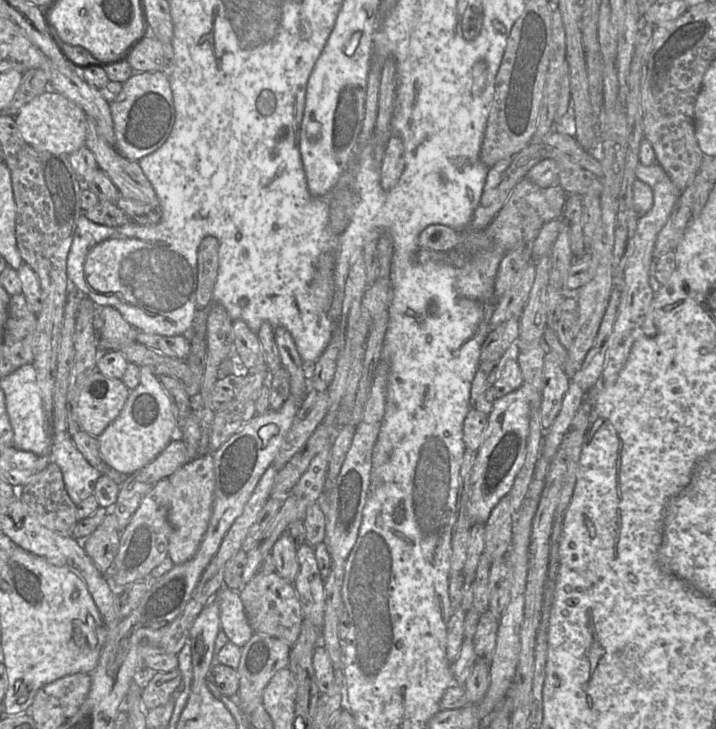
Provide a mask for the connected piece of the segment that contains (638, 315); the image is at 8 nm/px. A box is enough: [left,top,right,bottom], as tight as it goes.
[602,163,681,383]

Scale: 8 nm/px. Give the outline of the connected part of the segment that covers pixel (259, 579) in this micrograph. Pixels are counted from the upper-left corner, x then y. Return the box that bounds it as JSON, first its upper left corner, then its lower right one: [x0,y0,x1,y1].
[239,572,304,647]

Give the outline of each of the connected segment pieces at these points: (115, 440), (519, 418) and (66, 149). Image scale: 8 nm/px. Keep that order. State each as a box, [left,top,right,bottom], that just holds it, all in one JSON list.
[[97,367,178,475],[468,383,536,523],[14,88,87,155]]

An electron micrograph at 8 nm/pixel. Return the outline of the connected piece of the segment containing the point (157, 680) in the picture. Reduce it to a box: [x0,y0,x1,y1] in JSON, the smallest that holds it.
[141,672,181,711]

